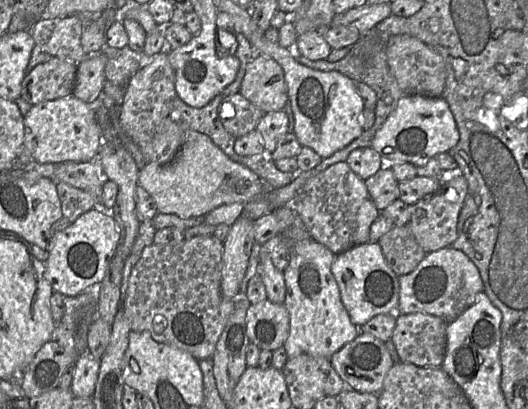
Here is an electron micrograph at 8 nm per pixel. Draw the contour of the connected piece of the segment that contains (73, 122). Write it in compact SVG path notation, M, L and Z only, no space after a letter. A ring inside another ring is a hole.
M73 95L43 101L31 107L24 116L23 150L38 163L92 162L101 148L102 129L97 121L95 106Z

